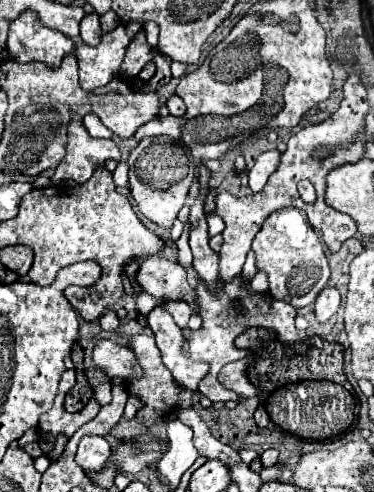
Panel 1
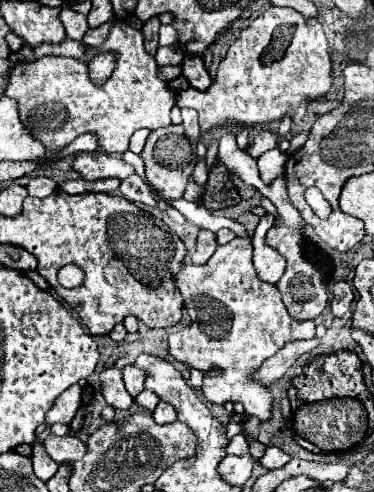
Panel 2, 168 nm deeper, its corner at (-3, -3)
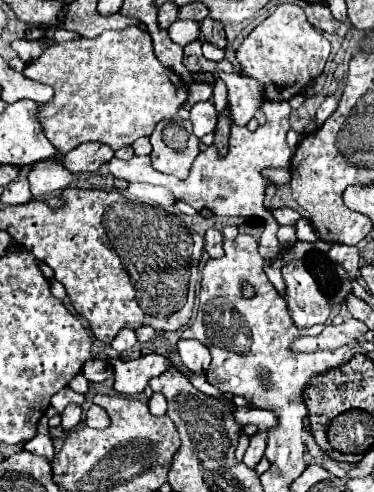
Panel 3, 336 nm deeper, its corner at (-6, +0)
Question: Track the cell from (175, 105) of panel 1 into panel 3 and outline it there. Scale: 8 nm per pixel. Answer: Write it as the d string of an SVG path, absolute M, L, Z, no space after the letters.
M198 102L190 110L190 122L194 124L194 134L198 138L214 132L216 126L216 108L212 102Z

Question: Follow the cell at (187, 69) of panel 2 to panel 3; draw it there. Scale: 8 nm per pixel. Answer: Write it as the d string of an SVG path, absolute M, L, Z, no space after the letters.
M192 84L190 88L188 88L188 104L190 106L194 106L194 104L198 104L198 102L204 102L204 100L208 100L212 96L212 86L208 86L208 84Z

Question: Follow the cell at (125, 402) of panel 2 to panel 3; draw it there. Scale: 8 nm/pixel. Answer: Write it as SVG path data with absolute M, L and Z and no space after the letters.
M92 358L92 360L88 360L88 362L84 364L82 374L84 374L84 378L86 378L88 382L104 382L108 376L114 374L114 368L112 368L112 364L106 362L106 360L96 360L96 358Z

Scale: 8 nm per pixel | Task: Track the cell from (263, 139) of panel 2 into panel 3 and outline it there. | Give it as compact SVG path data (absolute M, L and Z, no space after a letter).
M266 100L262 106L266 114L266 124L260 126L256 132L250 132L246 126L236 126L232 124L230 130L230 140L228 140L228 154L218 156L216 146L208 146L204 154L198 154L190 176L186 180L178 180L176 176L162 174L152 168L150 156L132 156L130 160L118 160L112 158L108 162L108 170L122 180L128 182L146 182L146 184L160 184L168 186L174 194L176 200L188 202L196 210L210 210L216 216L256 216L262 218L266 224L266 230L260 240L260 254L264 258L274 258L280 252L280 242L276 238L278 222L274 220L272 212L266 210L264 206L264 192L272 184L262 172L266 168L290 168L290 160L294 156L294 150L286 142L286 132L290 130L290 104L286 100L274 102Z

